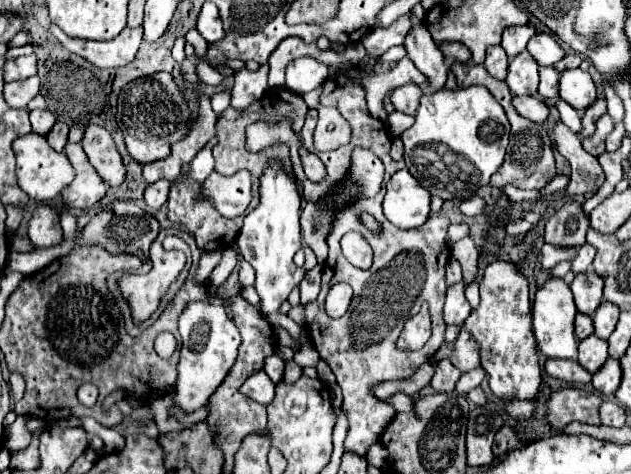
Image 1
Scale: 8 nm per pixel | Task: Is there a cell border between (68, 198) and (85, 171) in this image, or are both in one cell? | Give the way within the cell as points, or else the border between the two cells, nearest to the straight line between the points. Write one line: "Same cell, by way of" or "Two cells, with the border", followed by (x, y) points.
Same cell, by way of (77, 185)

